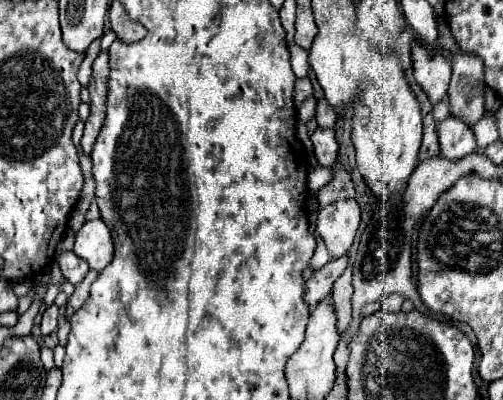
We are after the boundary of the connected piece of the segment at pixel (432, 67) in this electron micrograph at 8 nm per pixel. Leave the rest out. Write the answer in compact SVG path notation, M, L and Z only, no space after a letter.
M412 41L412 65L416 83L424 89L430 103L440 103L446 97L450 83L450 61L440 51Z

